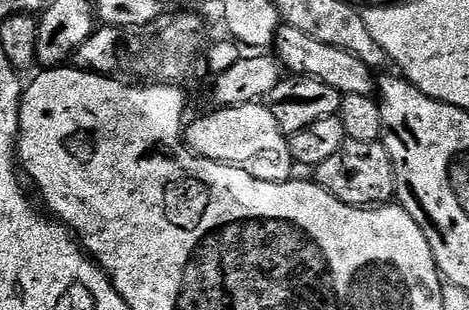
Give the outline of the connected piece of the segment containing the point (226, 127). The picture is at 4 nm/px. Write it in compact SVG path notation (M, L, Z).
M251 102L245 106L225 106L213 111L213 114L204 114L187 123L188 149L224 166L237 166L263 182L287 182L293 177L289 135L284 133L278 120L274 120L274 112L270 112L267 105Z

